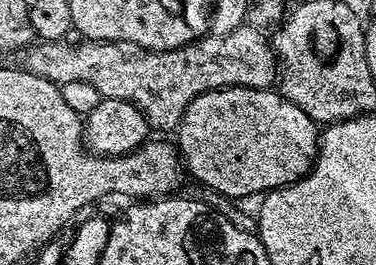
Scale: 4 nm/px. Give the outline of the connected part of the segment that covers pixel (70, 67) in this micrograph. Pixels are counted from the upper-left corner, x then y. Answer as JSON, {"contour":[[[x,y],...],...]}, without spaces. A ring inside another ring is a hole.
{"contour":[[[242,25],[226,35],[214,35],[206,33],[200,39],[191,41],[186,47],[176,47],[170,51],[146,51],[144,49],[131,49],[128,43],[112,43],[102,39],[90,39],[73,46],[63,42],[46,43],[34,42],[24,48],[20,70],[30,71],[39,77],[55,84],[67,81],[87,81],[87,85],[95,85],[99,89],[102,99],[114,99],[115,101],[127,101],[139,108],[145,114],[145,120],[150,128],[161,131],[176,132],[181,124],[183,113],[187,105],[196,95],[202,95],[208,91],[221,91],[224,87],[264,87],[272,88],[279,79],[279,60],[277,52],[273,50],[273,44],[268,38],[261,35],[258,28],[250,25]]]}

